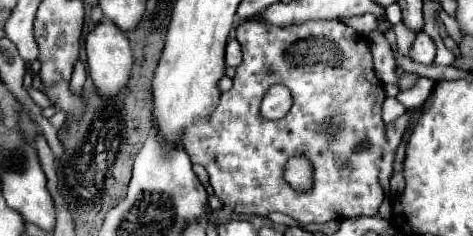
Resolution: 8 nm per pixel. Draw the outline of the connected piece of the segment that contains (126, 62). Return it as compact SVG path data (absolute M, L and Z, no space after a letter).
M102 21L86 35L86 55L88 55L88 73L94 81L94 87L102 99L114 99L122 93L130 79L132 69L132 49L126 39L126 33L120 31L114 23Z

